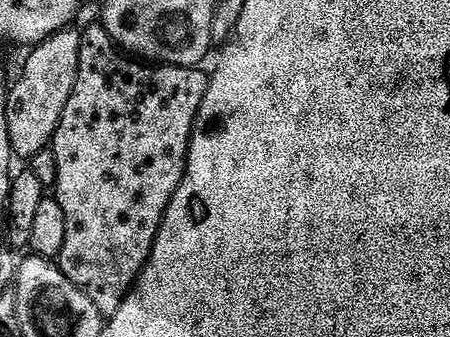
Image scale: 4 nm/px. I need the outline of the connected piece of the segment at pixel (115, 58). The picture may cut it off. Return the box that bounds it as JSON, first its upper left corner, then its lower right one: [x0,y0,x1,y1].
[53,23,209,319]

